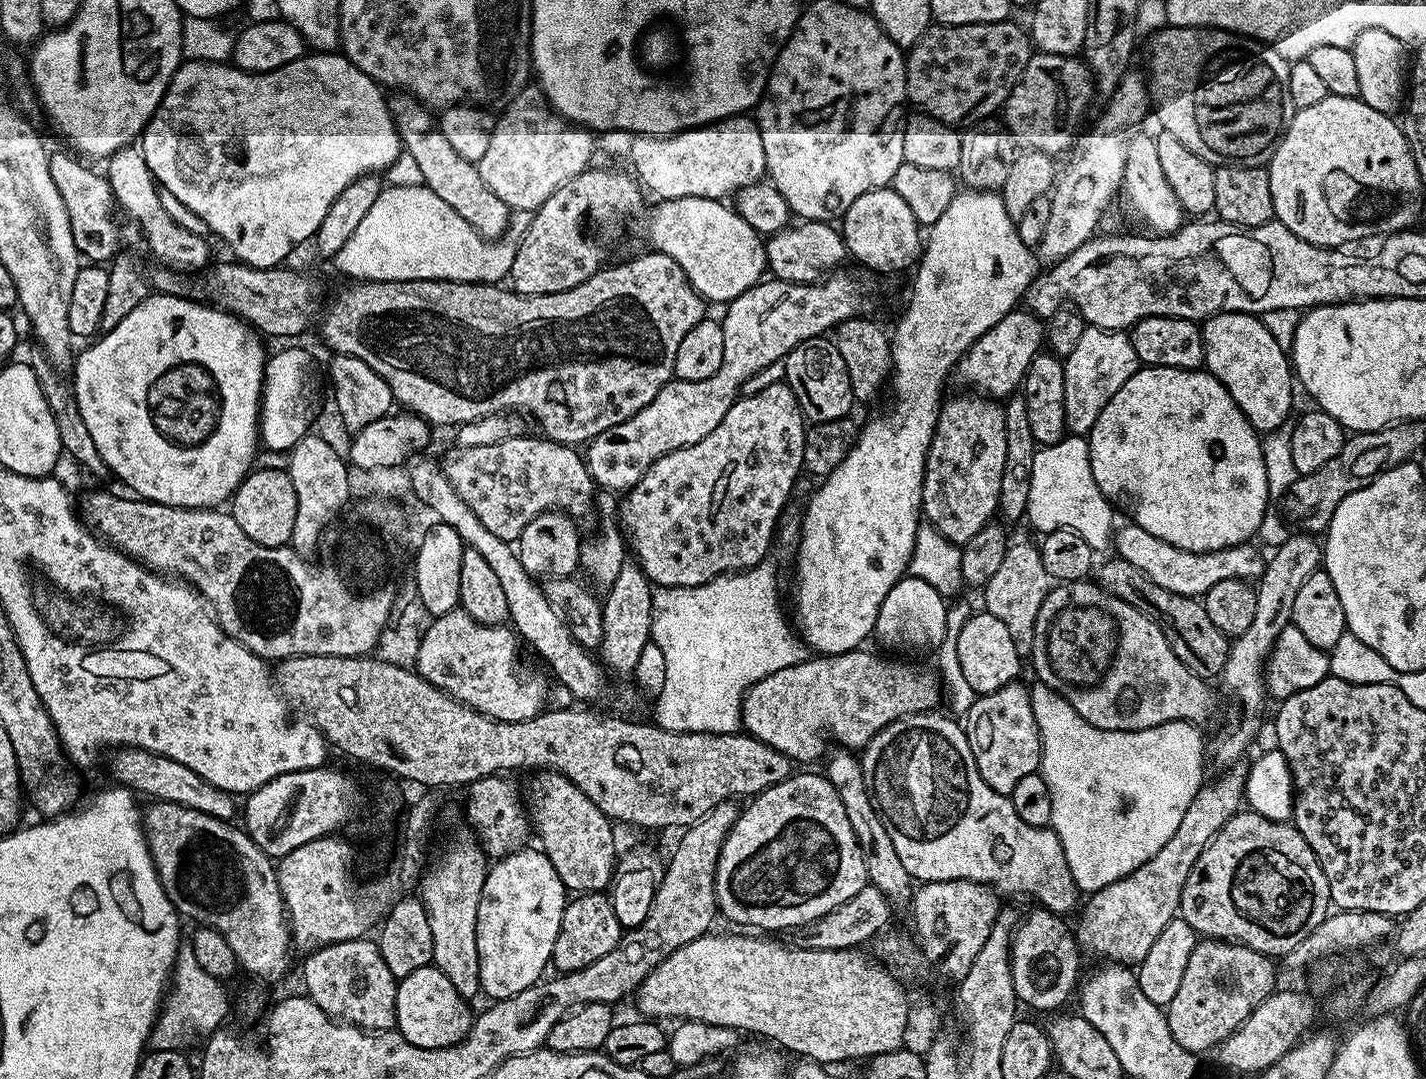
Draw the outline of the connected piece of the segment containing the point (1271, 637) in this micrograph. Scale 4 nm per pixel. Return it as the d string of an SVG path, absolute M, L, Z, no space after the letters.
M1290 534L1286 542L1282 542L1267 557L1264 572L1255 585L1256 605L1254 618L1246 629L1246 634L1235 637L1228 650L1228 661L1222 673L1224 688L1248 712L1256 712L1266 701L1264 687L1264 666L1268 663L1268 655L1272 652L1278 634L1292 623L1294 598L1302 582L1310 578L1322 564L1322 544L1312 534Z

